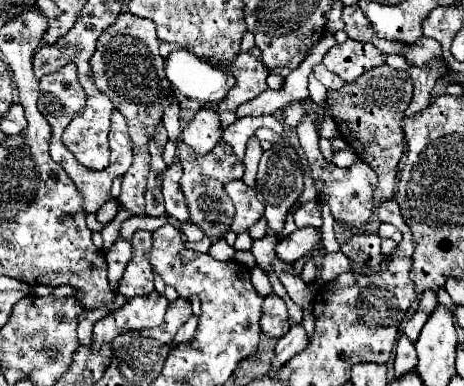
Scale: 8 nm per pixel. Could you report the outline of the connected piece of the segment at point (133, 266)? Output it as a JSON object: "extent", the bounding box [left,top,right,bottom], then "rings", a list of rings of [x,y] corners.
{"extent":[117,231,155,299],"rings":[[[135,231],[133,233],[133,259],[127,263],[125,273],[119,281],[117,293],[127,299],[135,295],[149,295],[155,291],[153,287],[153,269],[149,265],[149,249],[151,249],[151,233]]]}

